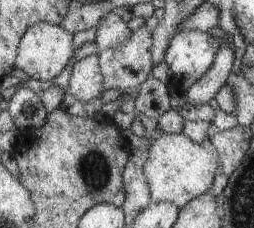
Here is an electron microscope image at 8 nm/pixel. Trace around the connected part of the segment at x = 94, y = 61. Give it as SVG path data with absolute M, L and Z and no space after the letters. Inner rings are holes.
M97 54L75 62L69 78L68 94L85 104L101 96L105 90L102 78L101 61Z

